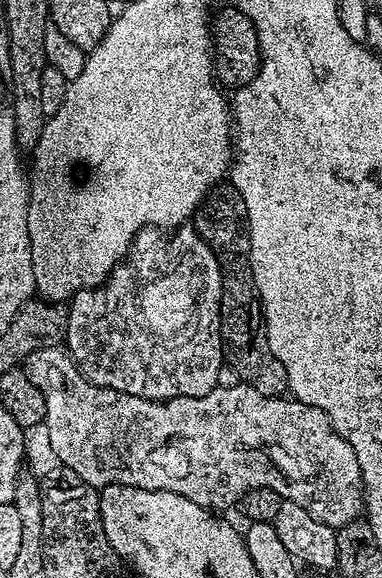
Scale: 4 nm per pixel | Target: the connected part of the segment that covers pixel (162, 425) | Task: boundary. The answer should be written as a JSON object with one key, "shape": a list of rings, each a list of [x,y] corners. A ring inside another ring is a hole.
{"shape":[[[59,345],[39,347],[25,360],[25,370],[28,377],[33,381],[33,385],[37,385],[37,389],[41,389],[41,393],[45,397],[45,409],[47,410],[45,420],[45,428],[47,427],[46,446],[51,447],[53,453],[57,453],[62,466],[73,469],[73,473],[77,473],[77,477],[81,477],[81,481],[85,481],[91,487],[102,489],[116,483],[117,485],[136,487],[137,489],[168,491],[169,493],[177,493],[181,497],[207,508],[212,513],[223,513],[226,507],[231,507],[234,503],[236,506],[248,492],[259,488],[267,488],[275,490],[284,501],[301,505],[301,509],[305,509],[310,515],[317,517],[317,521],[336,529],[355,521],[364,514],[363,474],[361,473],[361,465],[357,465],[357,453],[353,453],[353,445],[349,445],[349,441],[345,437],[341,437],[341,433],[337,433],[337,429],[331,423],[331,418],[313,405],[301,403],[294,397],[266,395],[258,391],[254,385],[247,385],[247,387],[220,385],[210,391],[204,391],[201,397],[177,397],[176,399],[162,401],[146,399],[145,397],[133,397],[129,393],[115,391],[112,387],[98,387],[97,384],[92,383],[80,371],[70,354]]]}

